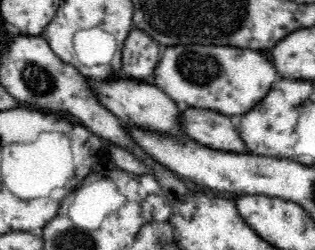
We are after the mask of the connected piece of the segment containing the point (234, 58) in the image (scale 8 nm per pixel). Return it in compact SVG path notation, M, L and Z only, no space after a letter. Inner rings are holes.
M178 45L166 48L161 52L160 61L152 74L154 85L174 101L182 102L182 106L190 104L190 107L228 114L235 119L253 109L269 93L274 80L278 80L276 68L264 54L251 48L242 50L238 47L214 45ZM202 80L206 80L206 86L194 86Z

